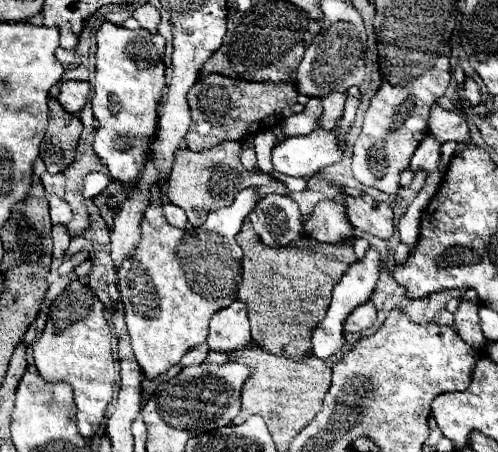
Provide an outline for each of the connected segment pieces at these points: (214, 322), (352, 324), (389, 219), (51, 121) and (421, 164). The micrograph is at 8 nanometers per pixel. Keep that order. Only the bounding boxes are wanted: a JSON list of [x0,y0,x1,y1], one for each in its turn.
[[206,300,252,352],[344,302,376,332],[346,196,394,240],[40,98,82,174],[410,134,442,174]]

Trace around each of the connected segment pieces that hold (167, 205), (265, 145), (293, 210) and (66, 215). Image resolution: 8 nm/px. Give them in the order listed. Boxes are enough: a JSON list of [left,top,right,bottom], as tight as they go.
[[162,198,188,228],[254,132,276,173],[248,194,302,248],[48,196,72,224]]

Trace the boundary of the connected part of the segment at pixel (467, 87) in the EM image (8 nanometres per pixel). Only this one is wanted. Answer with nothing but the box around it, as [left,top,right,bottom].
[464,78,482,106]

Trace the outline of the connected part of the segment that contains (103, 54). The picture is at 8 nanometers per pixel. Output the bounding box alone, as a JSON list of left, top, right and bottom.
[92,22,164,186]

